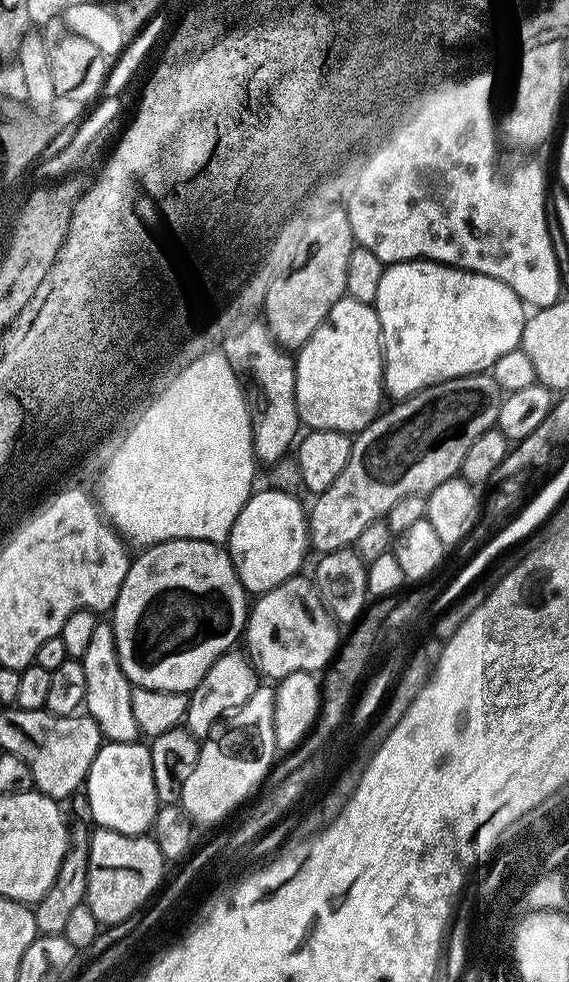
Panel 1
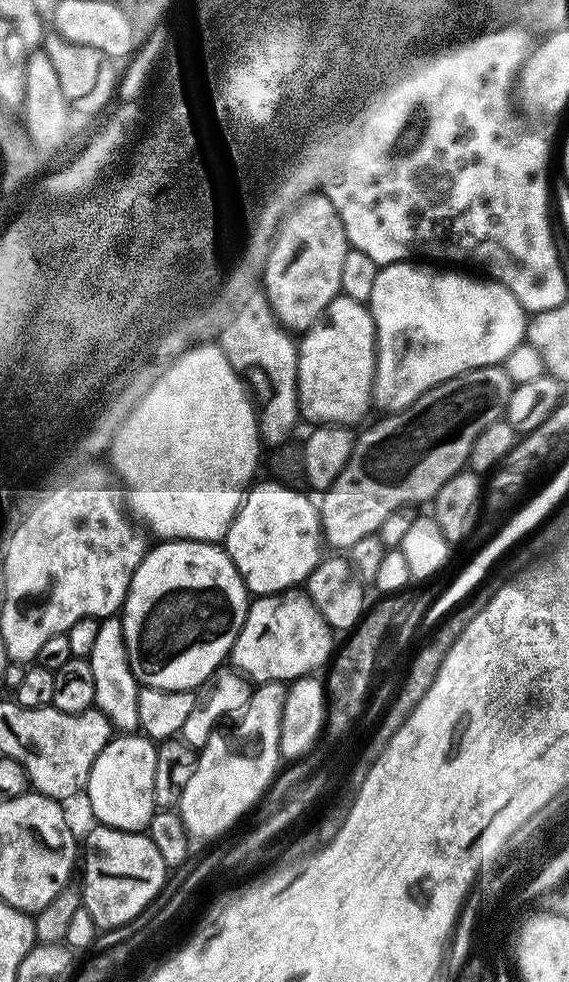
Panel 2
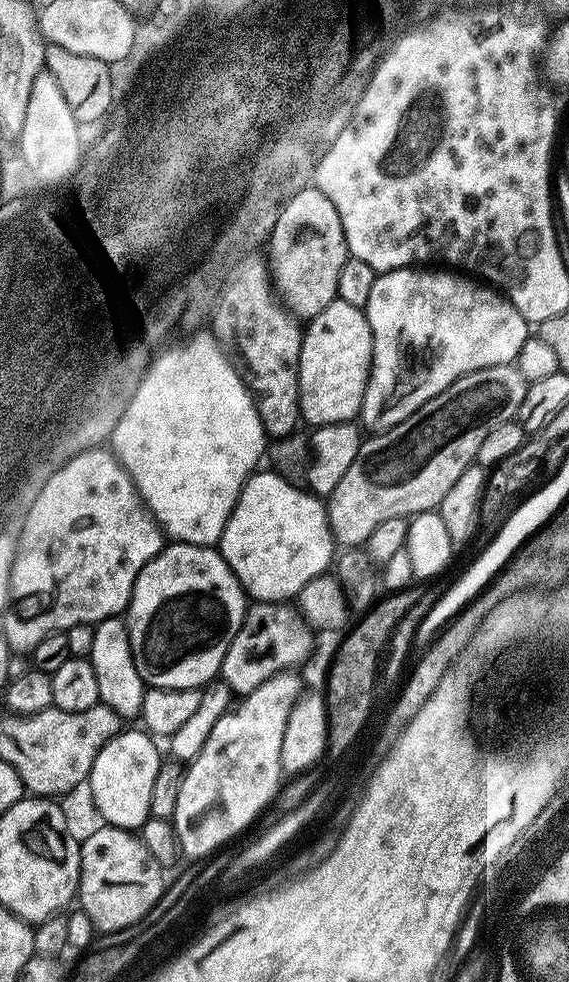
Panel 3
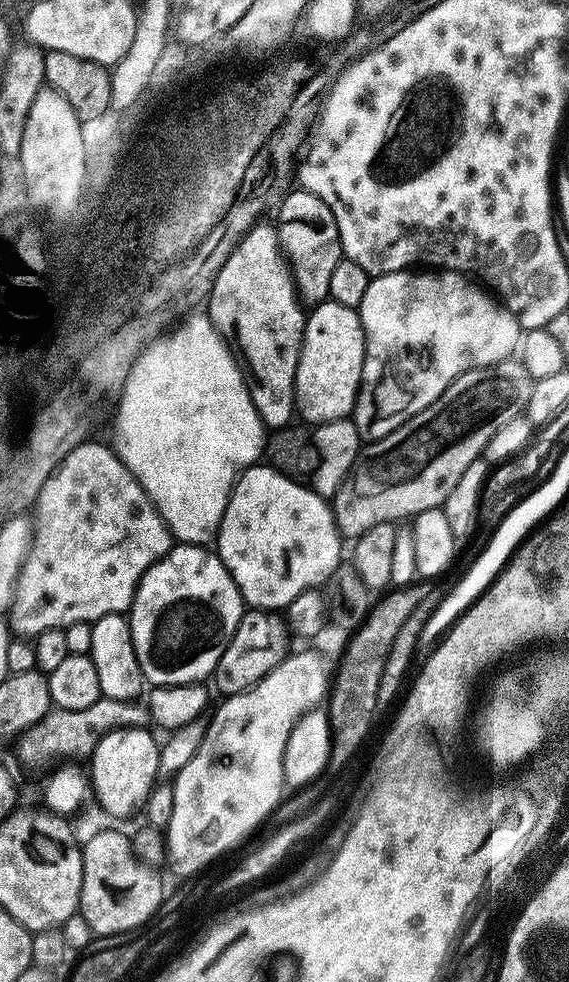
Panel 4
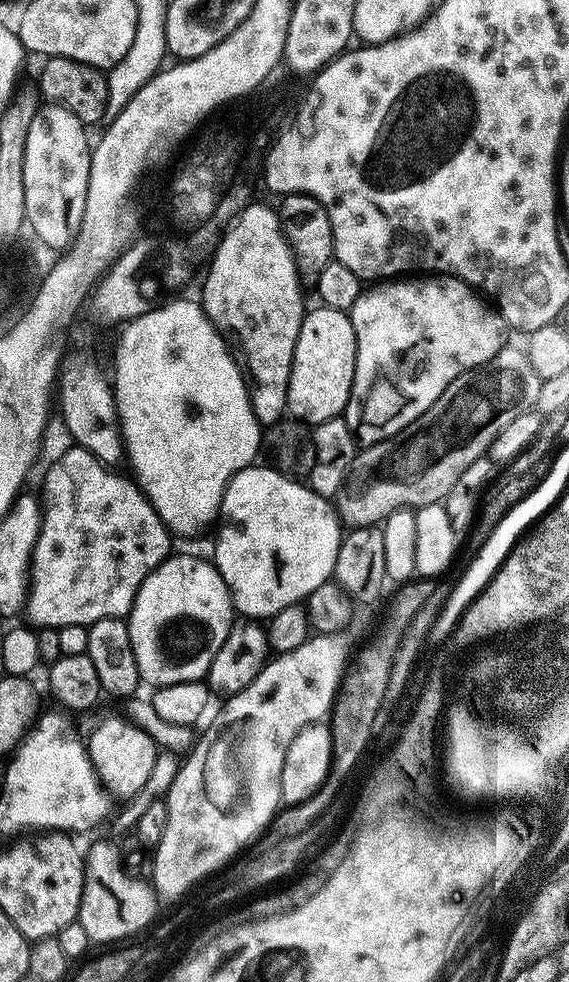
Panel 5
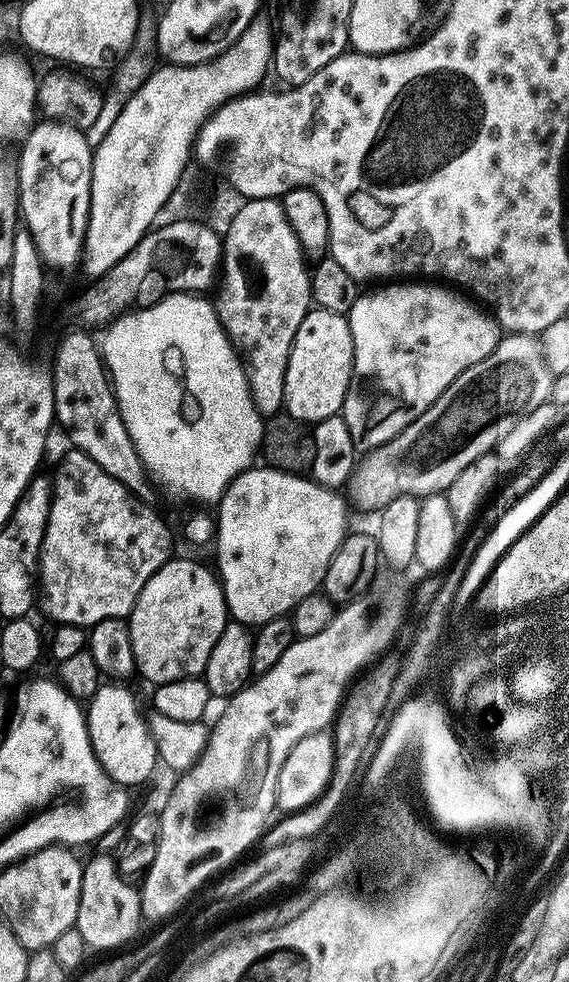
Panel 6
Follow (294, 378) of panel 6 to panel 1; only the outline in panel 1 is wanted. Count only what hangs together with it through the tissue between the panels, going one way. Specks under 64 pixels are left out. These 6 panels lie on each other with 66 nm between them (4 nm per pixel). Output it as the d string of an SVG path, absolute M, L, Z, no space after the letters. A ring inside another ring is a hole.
M350 295L330 306L330 314L310 334L310 338L299 349L296 365L296 409L301 425L308 430L334 430L358 434L368 427L381 411L380 399L385 399L384 350L380 335L380 319L373 305L358 302Z

